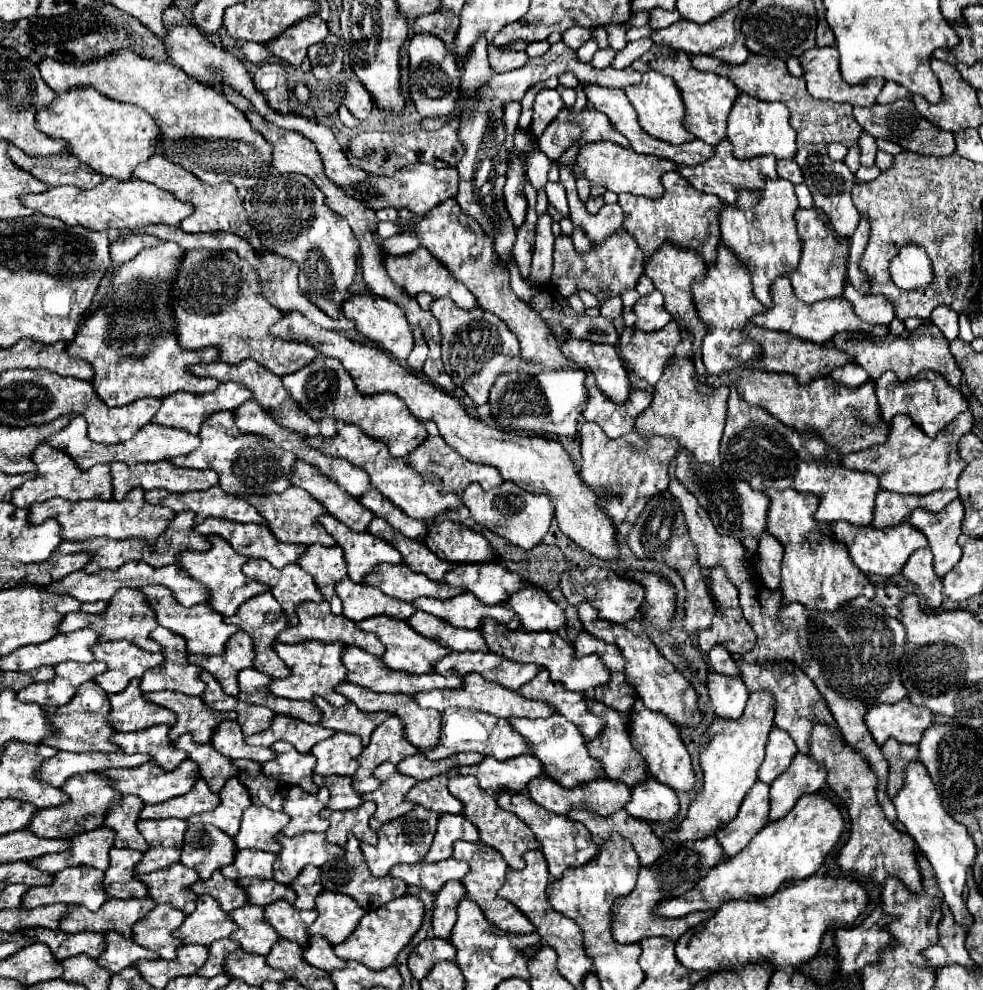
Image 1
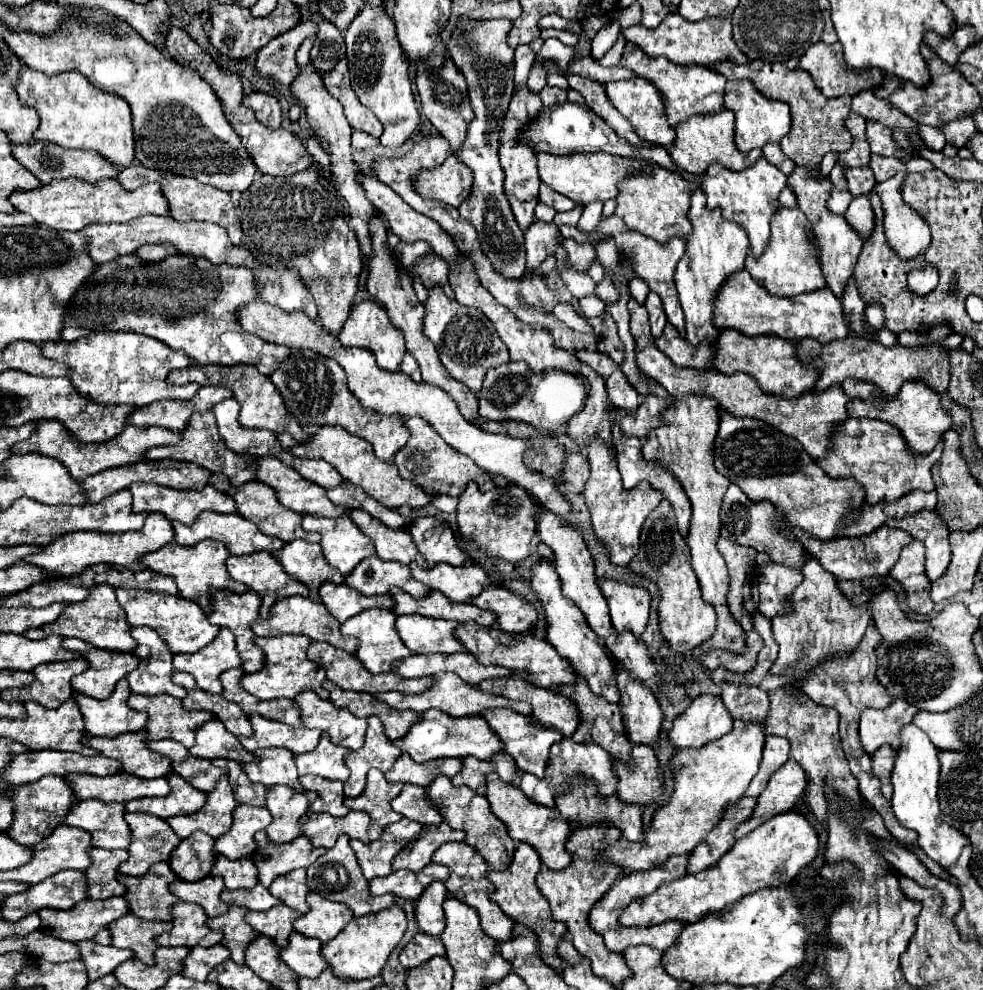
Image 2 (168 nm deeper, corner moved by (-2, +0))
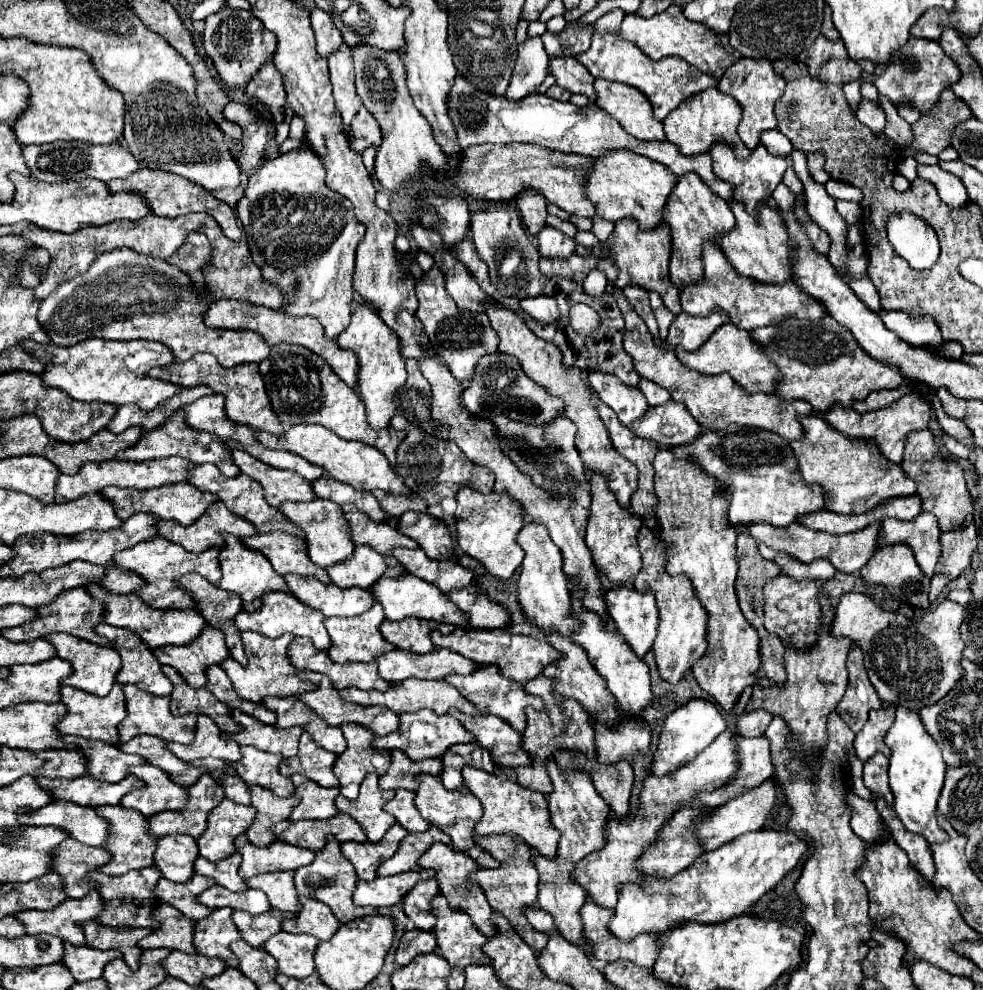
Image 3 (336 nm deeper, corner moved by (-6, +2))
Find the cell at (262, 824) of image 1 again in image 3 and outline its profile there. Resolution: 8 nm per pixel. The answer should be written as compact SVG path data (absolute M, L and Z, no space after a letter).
M232 800L220 802L214 812L208 816L208 828L198 838L200 856L206 860L222 860L236 852L236 836L244 834L252 820L256 818L256 810L252 806L236 804Z

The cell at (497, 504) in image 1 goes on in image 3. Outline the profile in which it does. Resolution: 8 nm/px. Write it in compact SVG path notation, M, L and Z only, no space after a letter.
M464 486L458 494L458 508L456 508L456 526L458 526L458 544L460 548L470 554L474 560L486 566L490 574L500 580L512 576L512 572L522 564L524 550L516 544L516 532L524 528L524 512L516 500L506 496L506 492L490 492L482 494L470 486Z

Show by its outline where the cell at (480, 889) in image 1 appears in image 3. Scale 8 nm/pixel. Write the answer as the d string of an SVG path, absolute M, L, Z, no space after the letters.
M436 842L432 844L424 854L422 858L418 860L422 868L432 868L436 870L436 880L440 884L440 890L442 890L442 896L446 896L450 908L454 910L462 910L466 912L474 926L484 934L484 936L494 936L496 934L496 926L492 924L490 916L492 916L492 908L484 896L484 890L480 890L480 886L472 880L468 880L468 872L476 872L478 870L478 864L470 858L470 856L464 856L464 852L456 852L452 846L448 844L442 844L442 842Z

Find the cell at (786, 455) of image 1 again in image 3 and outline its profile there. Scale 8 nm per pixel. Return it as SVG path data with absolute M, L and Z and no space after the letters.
M728 424L728 428L710 428L708 432L700 432L700 440L696 440L696 444L688 444L688 446L678 446L678 448L672 448L676 452L678 458L682 458L684 454L692 454L692 458L710 474L710 476L716 476L720 482L720 488L724 490L730 490L732 494L732 500L730 500L730 510L728 510L728 516L730 516L730 524L744 524L744 522L768 522L776 528L788 528L788 524L792 522L798 522L800 516L808 516L812 512L818 512L818 510L824 510L824 490L820 490L818 486L808 486L804 484L804 480L800 480L800 472L796 472L796 456L792 456L792 448L788 448L788 440L784 440L782 436L776 436L776 432L764 432L760 428L744 428L740 424Z

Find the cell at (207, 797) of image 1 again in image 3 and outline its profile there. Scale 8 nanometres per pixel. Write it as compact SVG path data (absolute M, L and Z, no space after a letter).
M144 764L144 766L132 766L130 772L142 778L148 784L148 788L128 792L122 798L124 808L140 810L144 816L154 816L156 812L180 810L184 808L184 804L188 804L186 788L172 784L172 778L162 768Z

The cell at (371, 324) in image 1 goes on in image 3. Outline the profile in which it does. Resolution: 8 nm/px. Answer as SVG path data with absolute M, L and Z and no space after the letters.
M360 304L352 312L350 326L338 336L338 344L340 344L340 348L348 348L348 350L356 352L356 356L360 360L358 392L366 404L368 422L374 428L386 428L398 408L394 390L398 390L400 386L406 384L404 358L400 356L400 338L392 332L392 328L388 328L380 320L380 316L376 316L376 310L370 304Z

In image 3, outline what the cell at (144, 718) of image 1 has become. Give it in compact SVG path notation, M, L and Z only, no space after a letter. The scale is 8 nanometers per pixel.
M118 682L110 690L110 694L104 698L92 696L88 692L82 692L82 690L70 688L70 686L62 686L60 694L62 694L62 702L68 706L68 716L58 724L62 734L74 734L74 736L80 736L86 740L102 740L108 744L118 742L118 724L126 716L126 696Z

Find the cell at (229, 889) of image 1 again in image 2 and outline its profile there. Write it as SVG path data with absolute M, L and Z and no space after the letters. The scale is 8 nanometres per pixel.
M206 876L206 878L198 880L198 882L178 880L178 882L172 882L168 886L168 890L174 896L178 896L182 902L194 902L194 904L198 904L206 912L208 918L220 916L228 908L220 900L222 888L224 888L224 882L220 882L220 878L216 878L216 876Z

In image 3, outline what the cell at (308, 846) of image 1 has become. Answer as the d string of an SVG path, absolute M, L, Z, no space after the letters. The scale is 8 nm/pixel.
M246 834L236 838L236 848L242 854L240 876L244 880L260 874L260 872L274 872L274 870L296 870L300 866L312 864L316 852L308 848L296 848L296 844L274 842L266 848L256 848Z

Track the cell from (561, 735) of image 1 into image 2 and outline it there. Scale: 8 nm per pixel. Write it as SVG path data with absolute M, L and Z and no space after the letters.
M506 708L484 710L480 716L488 722L492 732L502 740L504 752L514 758L518 770L530 772L530 774L542 778L542 774L546 770L550 748L552 748L554 742L562 740L562 734L558 730L536 730L536 726L528 726L528 716L522 716L522 714L514 712L514 710L506 710Z

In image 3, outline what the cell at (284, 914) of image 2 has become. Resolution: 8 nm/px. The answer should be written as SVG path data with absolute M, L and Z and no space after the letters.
M276 910L258 914L258 916L252 916L248 912L234 912L232 920L238 926L238 930L242 932L242 940L246 940L254 948L260 948L260 944L264 944L264 940L268 940L270 936L274 936L276 932L282 930L280 928L282 916Z

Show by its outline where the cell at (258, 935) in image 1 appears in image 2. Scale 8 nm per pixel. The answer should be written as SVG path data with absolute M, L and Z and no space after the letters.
M230 906L222 916L206 920L206 926L210 930L220 930L222 940L220 944L230 950L230 958L236 964L244 962L244 946L248 946L250 938L256 938L258 934L244 922L244 910L242 906Z

